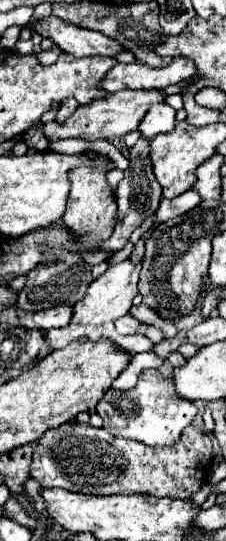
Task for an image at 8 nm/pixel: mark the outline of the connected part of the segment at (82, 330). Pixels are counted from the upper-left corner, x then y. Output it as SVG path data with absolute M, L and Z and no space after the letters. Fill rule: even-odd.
M128 259L118 265L108 267L108 271L104 275L100 275L96 281L90 283L86 297L74 305L74 313L72 313L68 327L66 329L50 329L46 333L46 341L50 343L50 349L52 351L62 349L76 339L90 339L90 341L112 339L124 349L134 353L149 352L155 344L147 337L138 334L122 336L116 333L114 326L114 319L126 315L128 309L132 307L132 297L138 293L138 273L140 273L140 265L132 265Z

